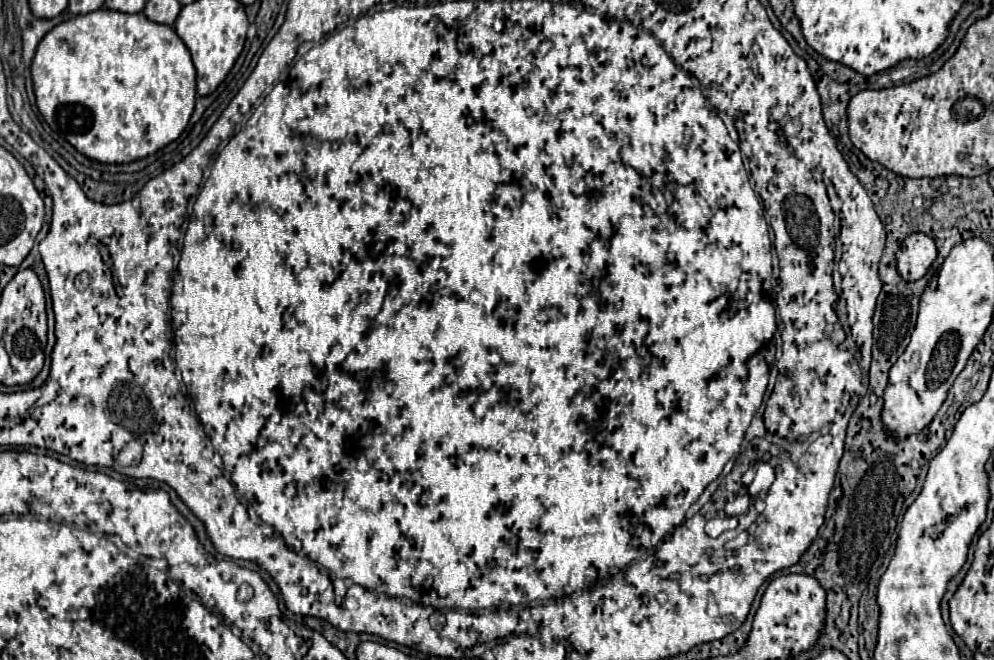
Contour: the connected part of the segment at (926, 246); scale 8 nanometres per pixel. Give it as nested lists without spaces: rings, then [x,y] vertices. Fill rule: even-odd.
[[[916,232],[904,238],[896,254],[896,270],[906,282],[920,280],[936,260],[936,244],[930,236]]]

